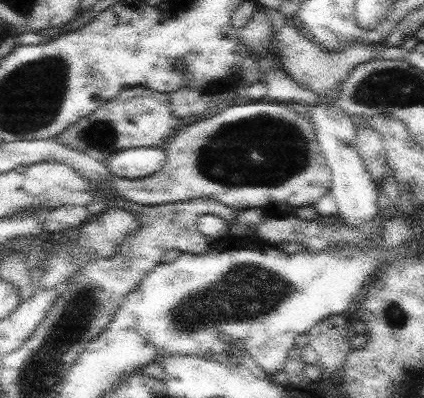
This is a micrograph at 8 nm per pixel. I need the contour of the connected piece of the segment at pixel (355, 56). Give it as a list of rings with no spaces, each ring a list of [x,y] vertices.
[[[283,26],[278,40],[281,42],[274,42],[274,44],[281,46],[275,49],[279,67],[284,69],[302,88],[309,88],[321,96],[325,93],[340,92],[341,82],[345,82],[357,66],[370,62],[377,55],[373,46],[365,46],[363,43],[343,51],[325,51],[321,45],[295,26]]]

